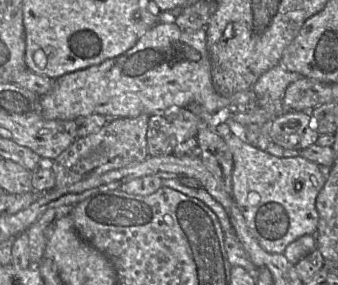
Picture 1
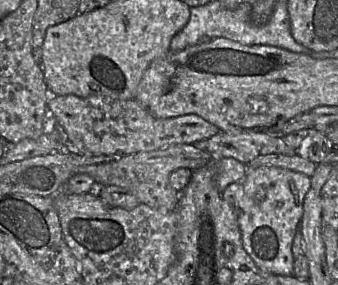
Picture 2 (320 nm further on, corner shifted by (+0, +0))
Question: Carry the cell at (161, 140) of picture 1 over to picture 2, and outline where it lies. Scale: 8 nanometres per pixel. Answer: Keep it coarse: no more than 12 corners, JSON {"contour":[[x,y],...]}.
{"contour":[[219,132],[194,143],[214,161],[246,165],[259,156],[298,153],[268,132]]}

